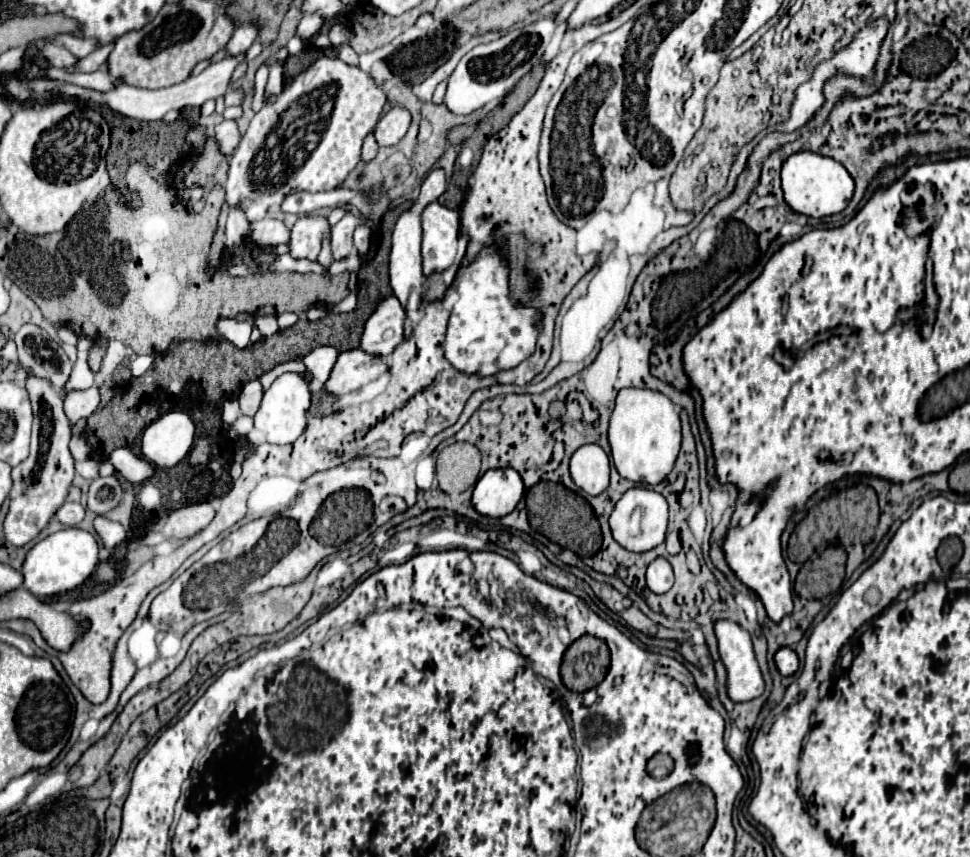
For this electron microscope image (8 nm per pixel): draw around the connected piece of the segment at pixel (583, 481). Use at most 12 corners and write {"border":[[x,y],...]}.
{"border":[[582,445],[570,459],[578,489],[600,495],[610,481],[608,455]]}

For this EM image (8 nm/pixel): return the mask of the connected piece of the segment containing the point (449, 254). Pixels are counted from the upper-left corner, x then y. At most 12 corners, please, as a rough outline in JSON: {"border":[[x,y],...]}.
{"border":[[430,203],[422,213],[424,275],[456,261],[460,215]]}

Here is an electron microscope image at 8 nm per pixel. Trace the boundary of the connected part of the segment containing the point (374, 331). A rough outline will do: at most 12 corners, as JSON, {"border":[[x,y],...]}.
{"border":[[394,295],[364,325],[362,349],[390,355],[404,339],[406,313]]}

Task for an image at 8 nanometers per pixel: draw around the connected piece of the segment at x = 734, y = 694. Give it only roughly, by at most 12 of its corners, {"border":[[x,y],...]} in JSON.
{"border":[[730,619],[714,623],[730,699],[764,693],[750,633]]}

